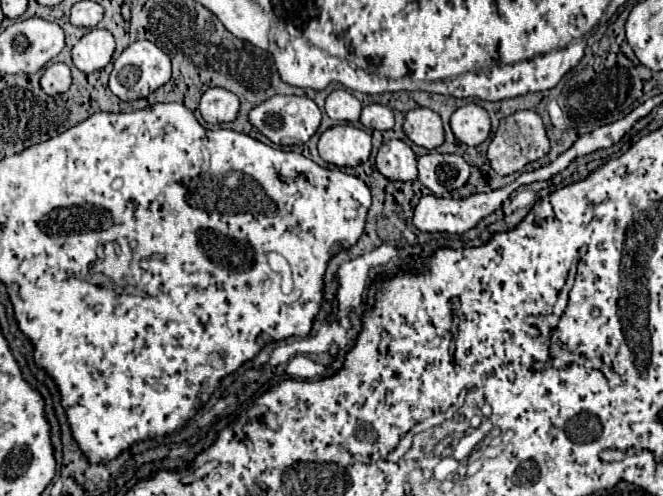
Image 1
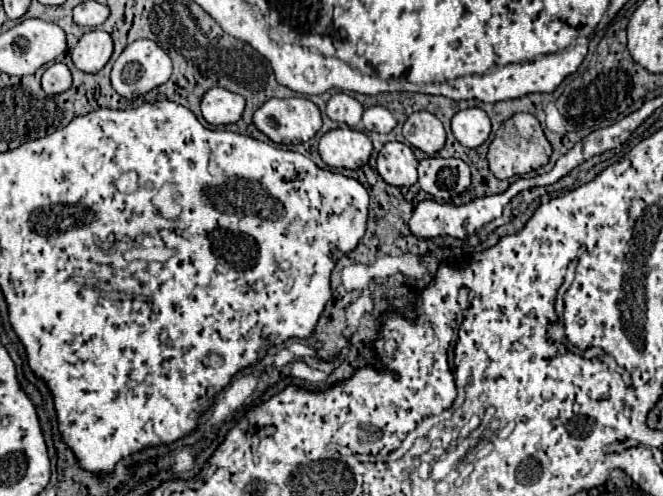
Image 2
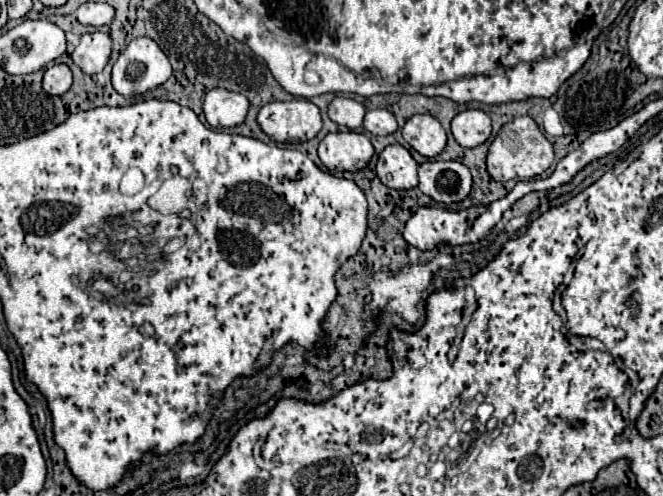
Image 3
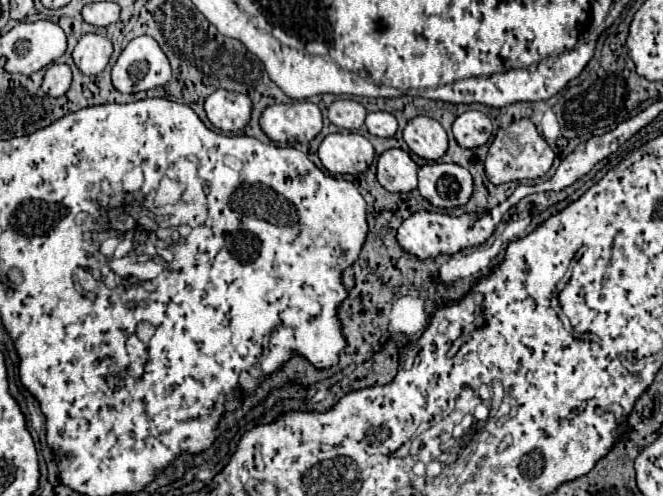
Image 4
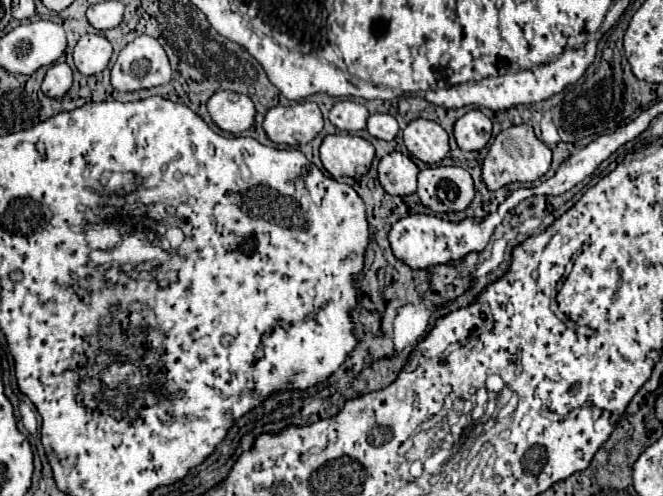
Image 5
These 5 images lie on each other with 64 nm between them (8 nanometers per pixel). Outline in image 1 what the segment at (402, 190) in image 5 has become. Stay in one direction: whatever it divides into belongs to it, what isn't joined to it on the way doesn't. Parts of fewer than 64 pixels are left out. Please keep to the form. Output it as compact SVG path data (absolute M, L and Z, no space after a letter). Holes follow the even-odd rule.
M388 140L380 146L376 156L376 168L388 180L412 182L418 176L416 154L402 140Z

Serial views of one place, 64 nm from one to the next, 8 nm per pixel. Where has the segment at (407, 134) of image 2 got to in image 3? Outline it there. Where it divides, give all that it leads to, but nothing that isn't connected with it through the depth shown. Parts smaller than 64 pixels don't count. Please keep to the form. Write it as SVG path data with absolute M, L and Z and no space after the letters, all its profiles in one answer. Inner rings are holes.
M416 114L408 118L402 136L418 154L426 158L434 158L446 148L446 132L442 124L428 114Z

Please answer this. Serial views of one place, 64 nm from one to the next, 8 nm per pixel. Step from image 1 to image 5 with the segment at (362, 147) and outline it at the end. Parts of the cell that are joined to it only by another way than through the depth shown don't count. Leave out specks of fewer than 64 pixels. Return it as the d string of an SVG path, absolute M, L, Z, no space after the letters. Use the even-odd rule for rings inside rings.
M332 134L320 146L320 160L332 178L358 178L368 174L374 160L374 146L360 136Z

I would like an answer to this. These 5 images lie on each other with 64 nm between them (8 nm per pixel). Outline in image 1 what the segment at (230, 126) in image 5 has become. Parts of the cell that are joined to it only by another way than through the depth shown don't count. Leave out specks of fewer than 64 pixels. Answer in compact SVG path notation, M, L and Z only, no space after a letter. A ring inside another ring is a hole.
M210 88L202 94L200 114L208 124L224 124L236 120L240 98L224 88Z

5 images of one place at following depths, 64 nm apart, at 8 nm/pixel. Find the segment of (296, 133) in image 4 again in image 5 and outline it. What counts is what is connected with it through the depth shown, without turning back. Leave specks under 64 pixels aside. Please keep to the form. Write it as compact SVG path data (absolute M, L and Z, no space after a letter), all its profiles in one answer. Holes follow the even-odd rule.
M314 102L276 106L268 110L264 118L264 130L276 144L304 146L320 134L322 112Z

